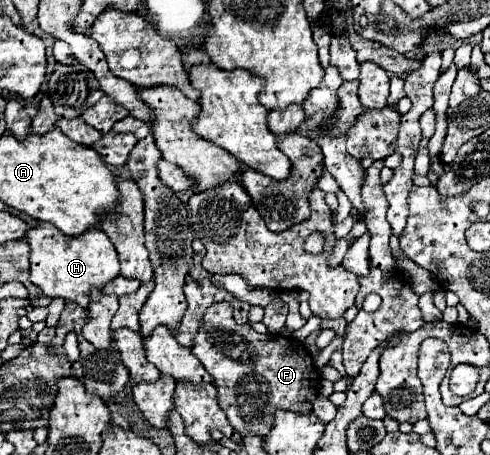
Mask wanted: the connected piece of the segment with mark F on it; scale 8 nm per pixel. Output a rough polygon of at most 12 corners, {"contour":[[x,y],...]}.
{"contour":[[211,305],[193,353],[239,435],[275,411],[307,415],[319,373],[307,347],[237,325]]}

